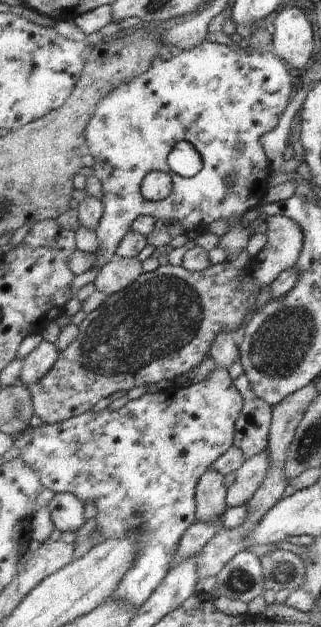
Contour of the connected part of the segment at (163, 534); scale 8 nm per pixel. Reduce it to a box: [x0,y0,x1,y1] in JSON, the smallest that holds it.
[19,366,244,607]

